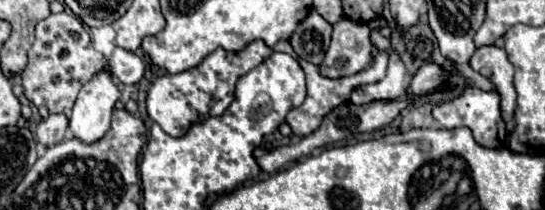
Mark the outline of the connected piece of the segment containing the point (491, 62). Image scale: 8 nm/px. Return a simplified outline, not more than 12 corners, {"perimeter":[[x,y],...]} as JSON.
{"perimeter":[[497,45],[477,47],[469,65],[501,95],[507,133],[515,131],[513,63]]}

